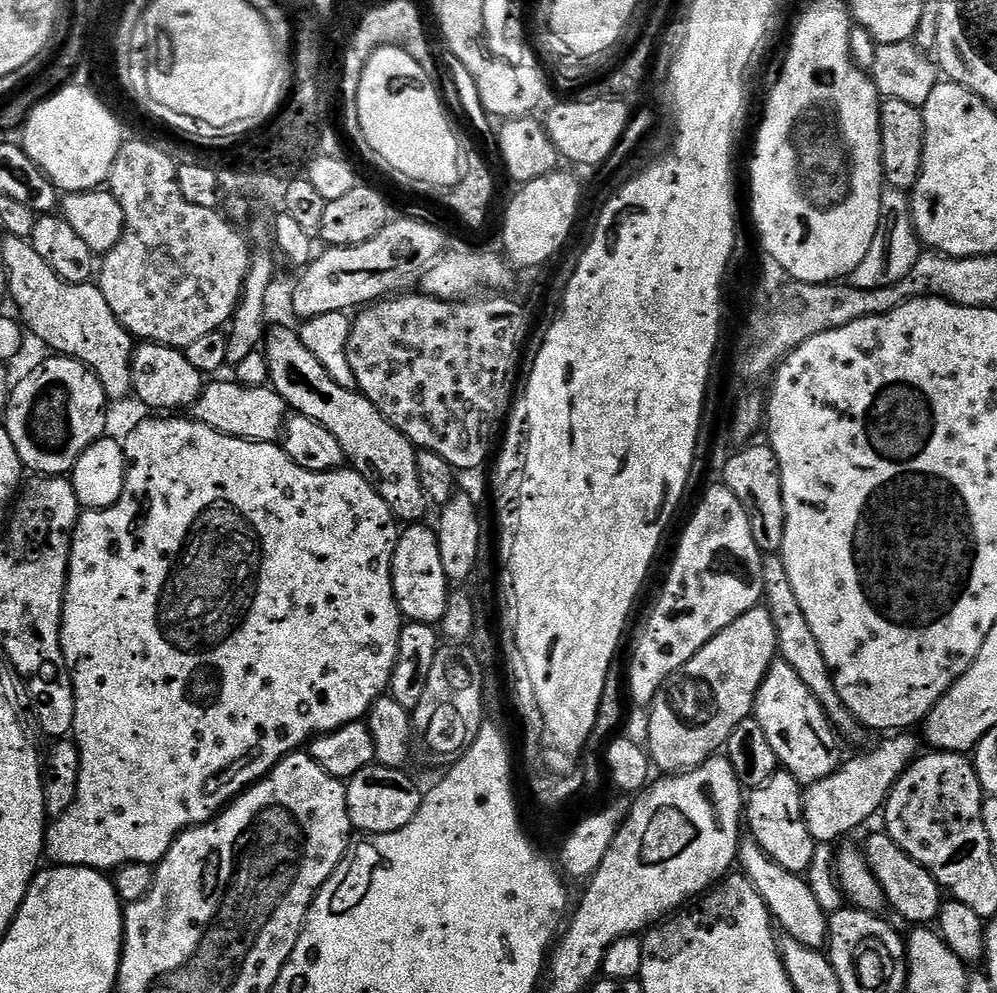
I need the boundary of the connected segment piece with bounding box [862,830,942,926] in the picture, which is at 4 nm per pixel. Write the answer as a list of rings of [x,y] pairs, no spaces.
[[[877,830],[865,844],[862,844],[862,851],[868,860],[869,870],[878,880],[878,886],[884,891],[889,909],[892,907],[902,919],[909,920],[912,926],[928,926],[939,917],[942,903],[940,883],[922,865],[914,862],[914,858],[907,856],[889,838],[887,832]]]

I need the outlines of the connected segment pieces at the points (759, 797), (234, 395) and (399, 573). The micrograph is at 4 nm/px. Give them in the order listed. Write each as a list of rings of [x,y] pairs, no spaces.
[[[778,770],[770,778],[766,778],[766,782],[762,782],[762,786],[751,789],[746,796],[746,828],[750,831],[751,839],[758,842],[760,847],[771,860],[778,862],[778,866],[782,866],[782,870],[790,870],[791,872],[807,873],[807,868],[816,860],[816,851],[818,845],[816,840],[810,834],[810,830],[806,830],[806,818],[804,817],[804,794],[801,784],[796,781],[789,772]]]
[[[235,379],[205,383],[202,394],[192,405],[191,415],[199,424],[210,426],[227,436],[253,440],[259,444],[274,444],[281,439],[290,409],[279,391],[271,386],[252,387]]]
[[[412,522],[401,531],[392,559],[392,585],[396,605],[405,621],[436,626],[442,614],[446,614],[450,581],[446,570],[442,570],[442,554],[438,550],[436,533],[426,525]]]

